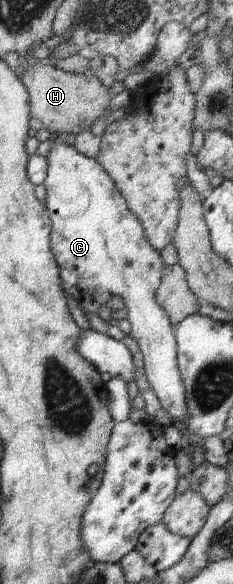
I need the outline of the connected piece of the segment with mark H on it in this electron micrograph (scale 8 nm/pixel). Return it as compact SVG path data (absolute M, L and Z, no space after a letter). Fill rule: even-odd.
M33 60L20 77L27 88L30 103L30 117L41 121L43 128L48 129L57 137L69 133L78 136L84 131L90 131L97 117L105 115L109 109L109 88L93 74L72 74L63 71L55 63L41 63Z

